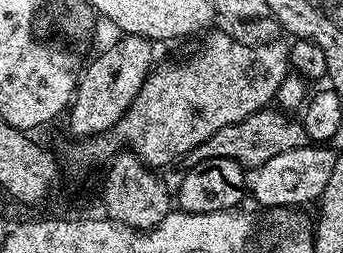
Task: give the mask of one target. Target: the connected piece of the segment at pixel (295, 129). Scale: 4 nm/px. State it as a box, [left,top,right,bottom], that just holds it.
[184,109,310,169]

